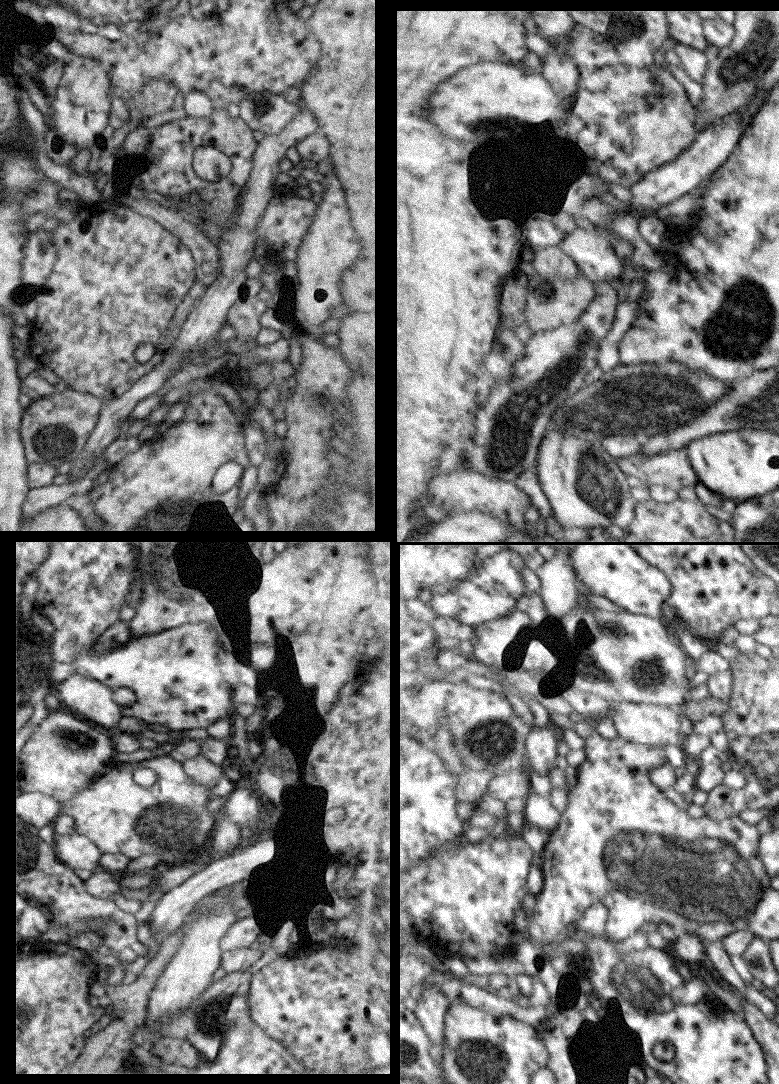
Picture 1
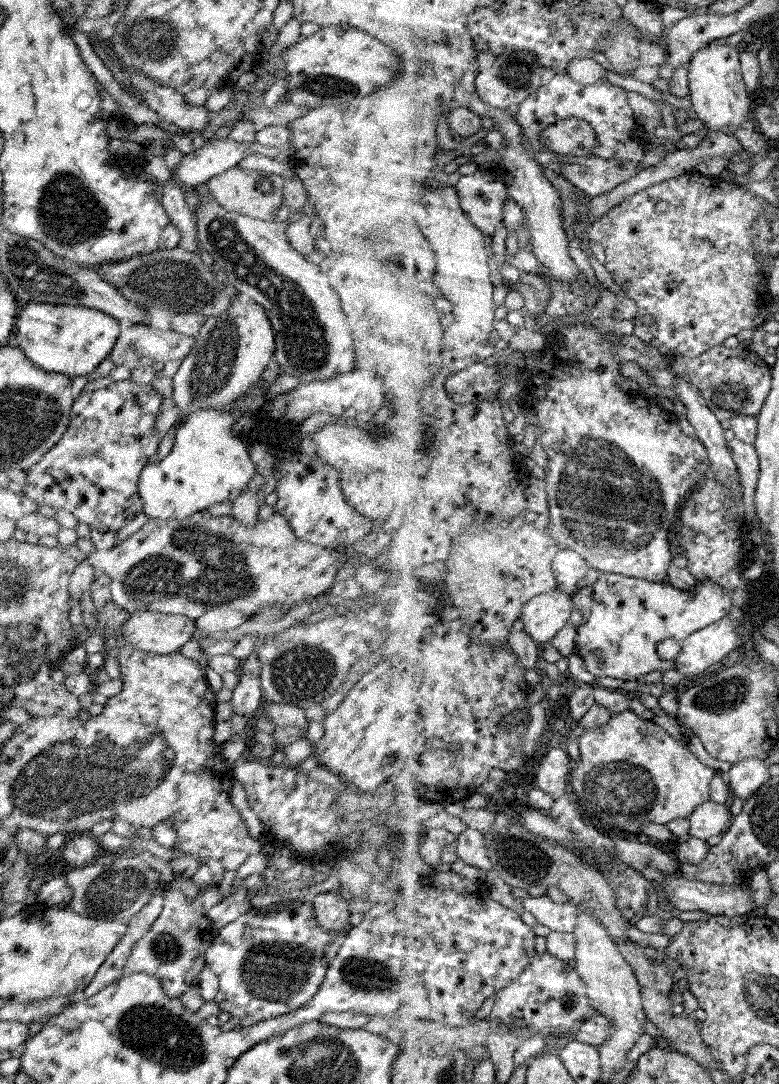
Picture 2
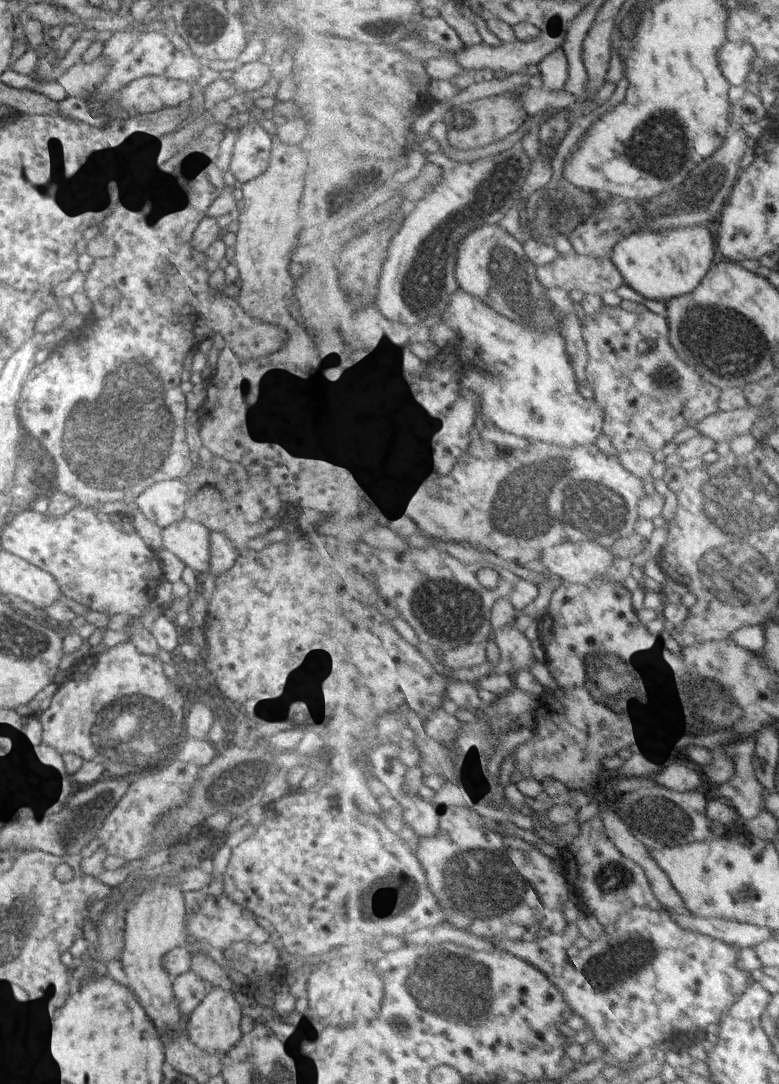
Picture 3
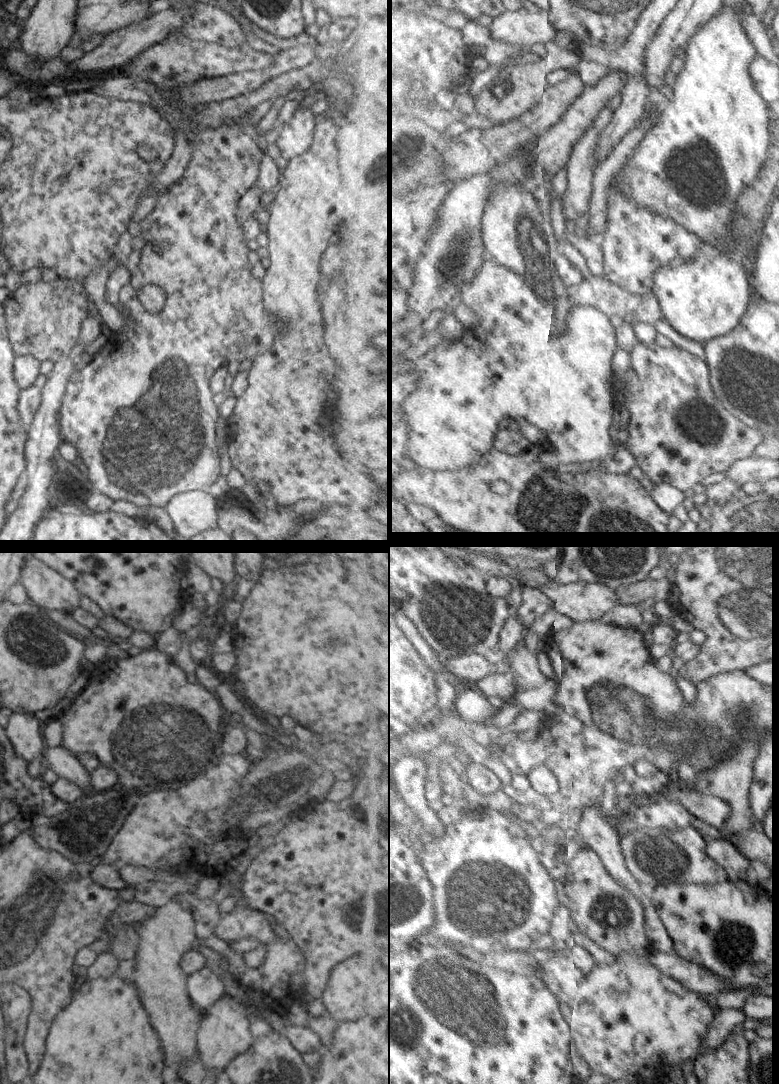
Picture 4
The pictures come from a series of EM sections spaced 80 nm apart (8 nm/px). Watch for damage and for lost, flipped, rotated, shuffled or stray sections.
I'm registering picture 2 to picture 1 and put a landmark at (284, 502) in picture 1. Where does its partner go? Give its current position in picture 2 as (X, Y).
(499, 475)

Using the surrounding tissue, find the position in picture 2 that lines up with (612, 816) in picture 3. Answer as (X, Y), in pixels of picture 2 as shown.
(158, 887)

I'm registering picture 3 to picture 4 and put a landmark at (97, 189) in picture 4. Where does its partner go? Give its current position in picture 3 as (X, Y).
(39, 205)

